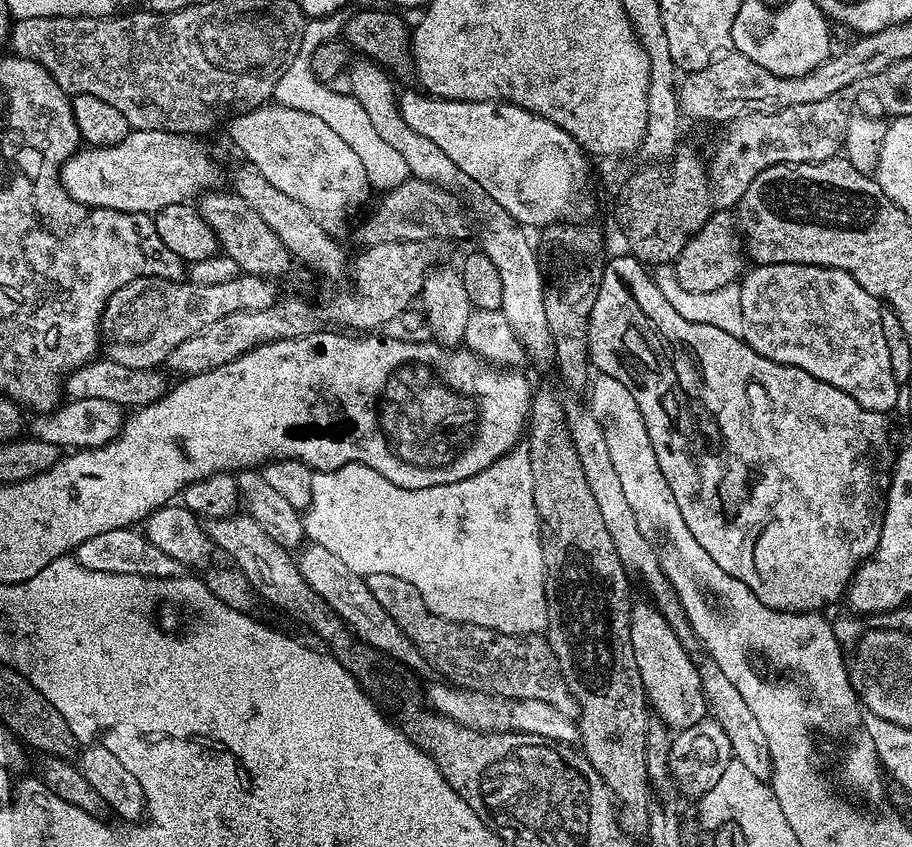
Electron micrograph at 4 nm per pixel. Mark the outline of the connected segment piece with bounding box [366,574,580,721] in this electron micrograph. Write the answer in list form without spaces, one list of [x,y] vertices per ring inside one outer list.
[[[370,574],[367,576],[370,594],[378,600],[382,610],[398,622],[402,634],[418,646],[425,661],[441,672],[445,681],[472,692],[486,692],[489,696],[505,696],[507,700],[537,700],[554,706],[566,718],[579,721],[578,698],[566,686],[560,673],[554,650],[540,634],[513,634],[508,630],[463,624],[447,620],[431,612],[422,602],[422,594],[414,590],[410,582],[394,578],[394,574]]]

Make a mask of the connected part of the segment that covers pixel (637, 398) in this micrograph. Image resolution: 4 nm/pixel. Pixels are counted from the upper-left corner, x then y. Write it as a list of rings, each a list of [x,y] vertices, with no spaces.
[[[631,254],[623,255],[614,257],[605,266],[600,280],[598,279],[594,310],[592,311],[592,317],[588,319],[588,359],[591,367],[596,372],[610,374],[610,378],[616,378],[618,382],[622,382],[626,386],[626,390],[630,390],[630,394],[634,394],[634,402],[638,402],[638,410],[642,414],[642,422],[646,422],[646,434],[650,434],[650,442],[654,446],[654,454],[658,454],[658,466],[662,466],[662,478],[666,478],[666,486],[670,486],[670,491],[674,493],[674,502],[678,502],[678,510],[682,510],[682,522],[686,522],[690,534],[694,534],[694,542],[698,542],[698,546],[702,546],[702,550],[706,550],[706,554],[710,554],[712,561],[726,575],[733,576],[735,580],[748,586],[766,606],[777,608],[778,611],[788,612],[814,612],[824,610],[827,604],[832,604],[839,596],[841,599],[845,595],[848,583],[851,582],[852,576],[856,573],[857,568],[872,555],[873,550],[878,546],[878,538],[882,534],[882,522],[884,521],[882,480],[880,484],[880,459],[888,452],[889,417],[885,413],[871,412],[862,406],[858,406],[858,402],[854,402],[854,398],[850,398],[850,394],[838,390],[838,386],[830,386],[830,382],[822,382],[818,378],[806,374],[806,370],[798,370],[794,366],[779,364],[762,354],[758,354],[743,338],[734,334],[726,334],[726,330],[718,330],[718,326],[706,326],[698,322],[684,321],[682,314],[678,314],[673,306],[670,306],[670,302],[666,300],[665,295],[659,290],[655,280],[653,280],[653,273],[641,261],[637,260],[635,256]]]

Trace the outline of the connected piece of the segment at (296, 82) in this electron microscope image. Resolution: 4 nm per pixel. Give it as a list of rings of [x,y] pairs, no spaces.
[[[341,10],[331,15],[312,18],[307,21],[304,32],[298,36],[298,51],[296,56],[288,63],[286,70],[278,78],[276,87],[275,103],[282,106],[290,106],[294,110],[302,110],[306,114],[321,115],[320,108],[353,108],[357,107],[356,100],[352,97],[351,91],[335,92],[331,83],[320,80],[312,69],[312,55],[318,46],[322,46],[324,40],[337,39],[343,33],[344,25],[348,22],[349,13]]]

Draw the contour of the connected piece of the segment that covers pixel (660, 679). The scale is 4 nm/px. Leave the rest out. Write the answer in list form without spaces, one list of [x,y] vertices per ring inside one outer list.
[[[633,603],[630,646],[634,646],[634,662],[638,662],[638,674],[642,674],[644,695],[648,698],[651,711],[672,730],[694,726],[703,720],[706,705],[697,661],[688,657],[689,649],[679,640],[678,634],[653,603]]]

